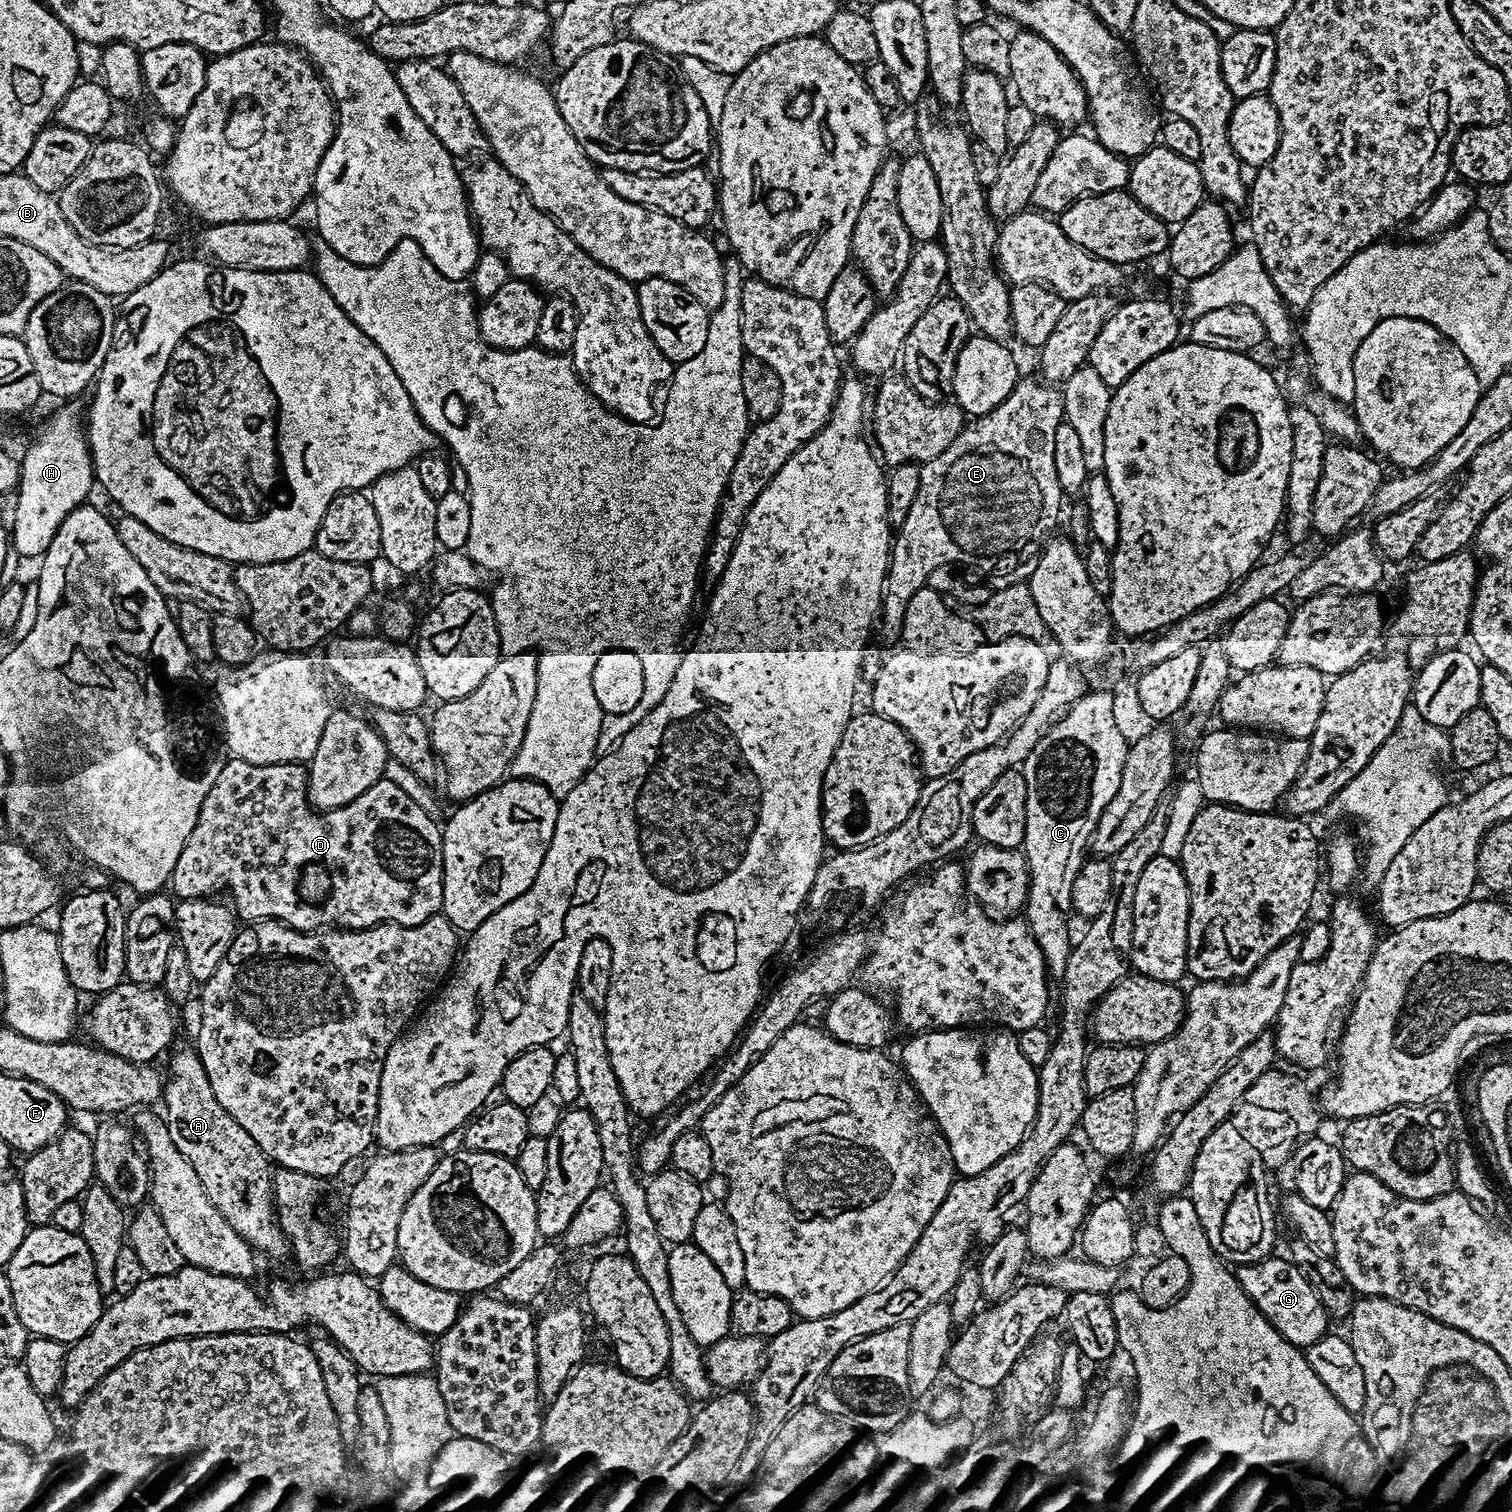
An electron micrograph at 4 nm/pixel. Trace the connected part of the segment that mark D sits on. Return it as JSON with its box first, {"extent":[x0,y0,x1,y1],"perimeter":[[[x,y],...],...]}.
{"extent":[170,759,444,934],"perimeter":[[[236,759],[236,828],[234,826],[224,828],[226,826],[224,820],[206,818],[206,808],[200,808],[196,819],[200,832],[190,830],[190,838],[186,838],[186,846],[182,846],[182,854],[178,854],[178,862],[174,862],[170,881],[171,895],[177,901],[202,900],[215,897],[217,895],[215,892],[220,892],[224,887],[228,887],[228,892],[232,895],[231,907],[241,921],[243,921],[242,919],[244,922],[274,920],[287,924],[296,932],[309,934],[331,929],[333,925],[344,930],[359,930],[374,928],[377,924],[401,924],[403,928],[409,928],[426,923],[430,917],[437,915],[444,906],[444,837],[442,828],[439,823],[436,825],[432,821],[431,814],[402,785],[395,784],[394,781],[388,779],[381,778],[356,800],[350,801],[348,805],[321,814],[308,801],[309,773],[303,763],[254,765],[253,762]]]}

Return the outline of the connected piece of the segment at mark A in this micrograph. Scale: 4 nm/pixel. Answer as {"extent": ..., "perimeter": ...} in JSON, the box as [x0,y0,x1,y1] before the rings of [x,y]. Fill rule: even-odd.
{"extent":[162,1047,286,1255],"perimeter":[[[195,1047],[180,1048],[170,1056],[167,1057],[168,1076],[166,1072],[162,1084],[163,1115],[170,1142],[174,1142],[182,1158],[194,1166],[194,1174],[198,1174],[206,1198],[210,1198],[218,1214],[230,1222],[234,1231],[257,1253],[282,1255],[286,1252],[286,1237],[276,1219],[274,1168],[268,1155],[234,1118],[230,1118],[230,1114],[226,1114],[226,1110],[222,1110]]]}

